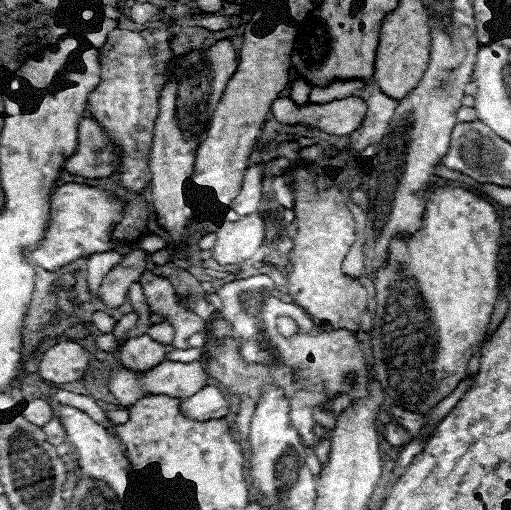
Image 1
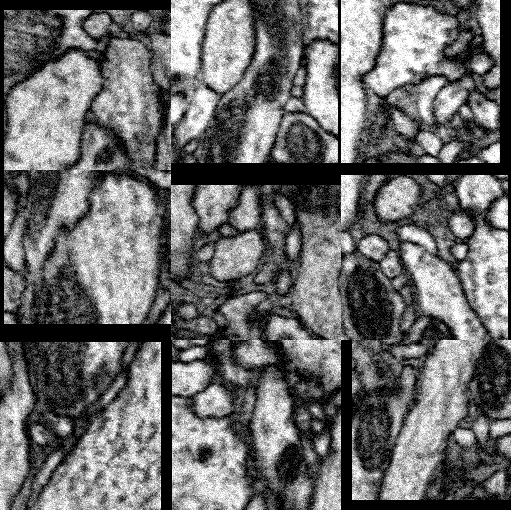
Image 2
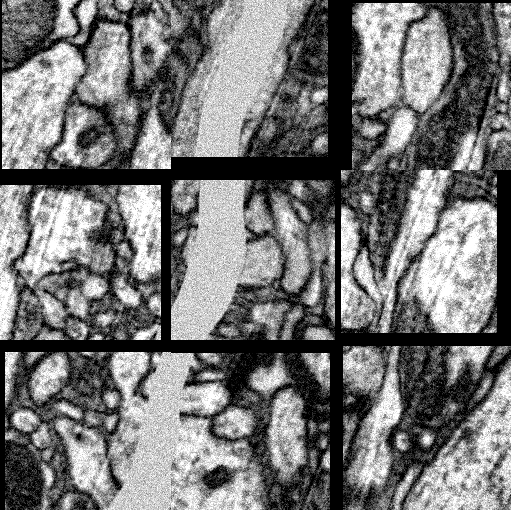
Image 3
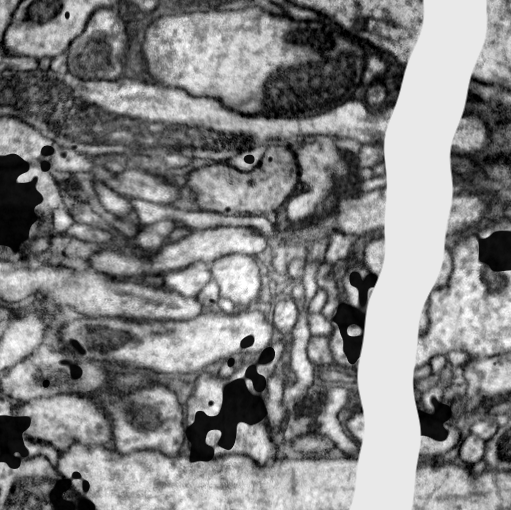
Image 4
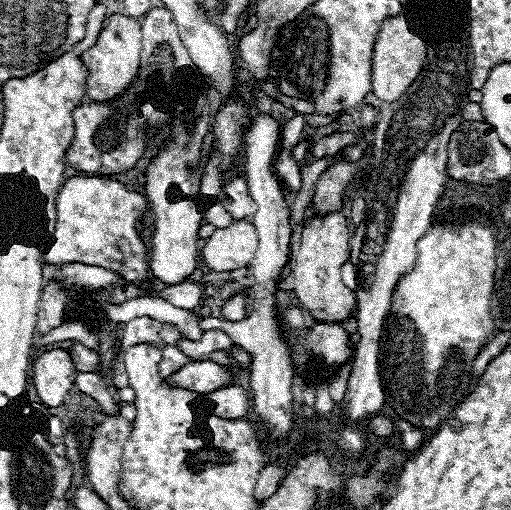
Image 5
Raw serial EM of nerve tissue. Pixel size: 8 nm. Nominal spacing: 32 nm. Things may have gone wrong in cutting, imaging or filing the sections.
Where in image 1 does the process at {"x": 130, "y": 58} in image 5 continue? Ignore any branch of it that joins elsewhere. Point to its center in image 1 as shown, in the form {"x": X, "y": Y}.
{"x": 126, "y": 103}

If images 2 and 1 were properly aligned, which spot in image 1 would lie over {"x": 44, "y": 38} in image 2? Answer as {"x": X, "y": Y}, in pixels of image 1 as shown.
{"x": 41, "y": 29}

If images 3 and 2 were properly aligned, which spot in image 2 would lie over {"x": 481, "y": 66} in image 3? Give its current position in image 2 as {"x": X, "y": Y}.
{"x": 283, "y": 50}

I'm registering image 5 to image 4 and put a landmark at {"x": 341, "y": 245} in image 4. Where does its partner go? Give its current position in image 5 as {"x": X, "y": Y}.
{"x": 244, "y": 361}

